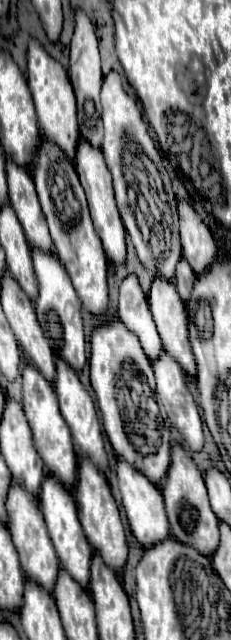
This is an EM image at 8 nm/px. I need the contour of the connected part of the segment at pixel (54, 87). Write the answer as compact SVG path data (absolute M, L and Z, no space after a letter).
M30 39L30 45L28 45L26 79L28 79L32 99L34 99L38 127L40 127L42 137L50 139L52 143L58 143L58 147L62 147L62 151L66 151L66 157L74 163L76 145L80 139L78 119L76 119L76 97L74 97L70 79L68 79L66 71L62 69L62 65L58 61L54 61L34 39Z

